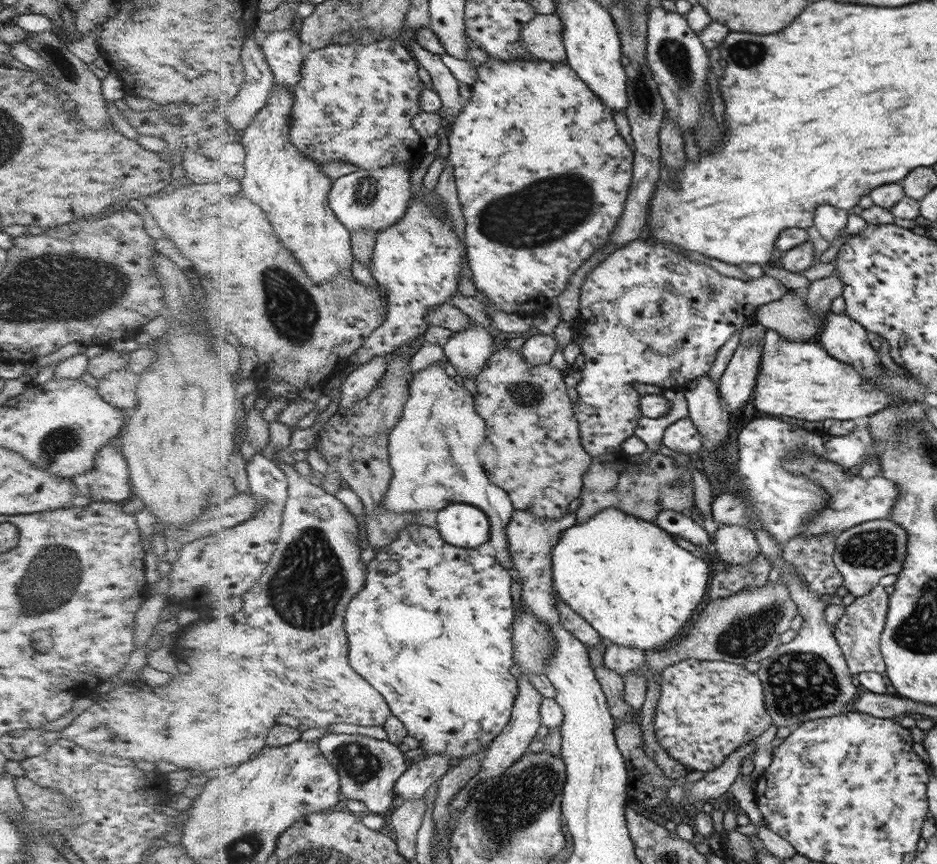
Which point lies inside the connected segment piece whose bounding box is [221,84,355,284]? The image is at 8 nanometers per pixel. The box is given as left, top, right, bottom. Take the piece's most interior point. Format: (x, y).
(292, 188)

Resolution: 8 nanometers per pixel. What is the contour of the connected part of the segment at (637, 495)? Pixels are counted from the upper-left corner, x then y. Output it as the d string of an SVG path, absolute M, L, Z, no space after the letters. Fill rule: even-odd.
M644 451L641 454L628 455L618 452L594 456L591 470L584 475L583 495L575 506L577 522L588 522L605 508L618 508L630 516L642 520L656 520L664 509L683 512L694 506L695 488L692 473L674 459L662 453Z

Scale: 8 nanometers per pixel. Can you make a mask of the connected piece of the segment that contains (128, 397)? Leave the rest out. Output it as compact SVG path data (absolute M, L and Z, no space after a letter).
M128 368L115 370L99 380L97 390L112 406L129 411L137 406L137 385L140 377L140 374L133 373Z

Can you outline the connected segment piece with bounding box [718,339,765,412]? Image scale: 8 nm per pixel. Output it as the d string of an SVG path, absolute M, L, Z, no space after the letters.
M760 339L757 343L738 345L722 374L718 387L721 399L728 403L728 412L742 408L755 390L764 343L765 340Z

